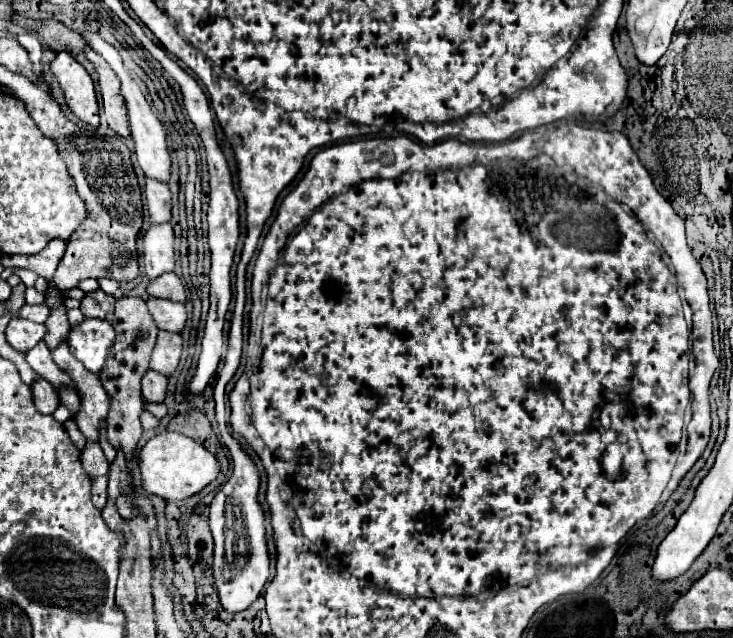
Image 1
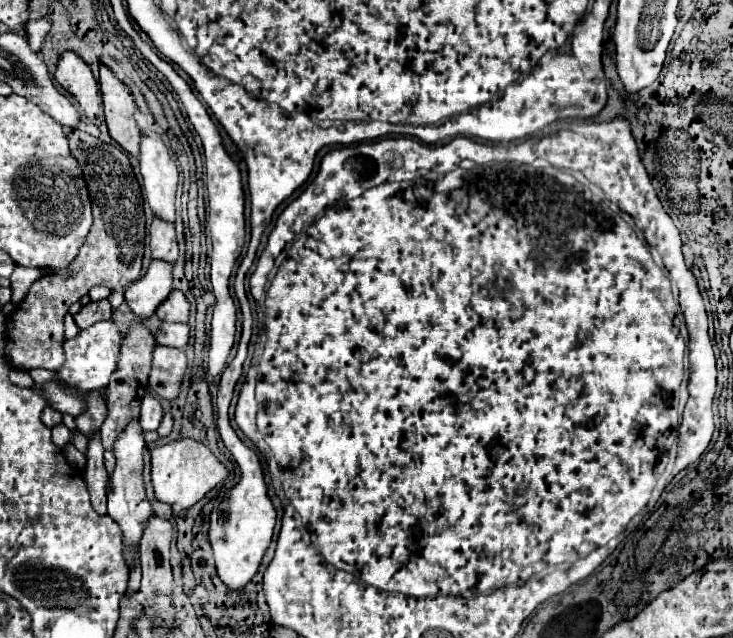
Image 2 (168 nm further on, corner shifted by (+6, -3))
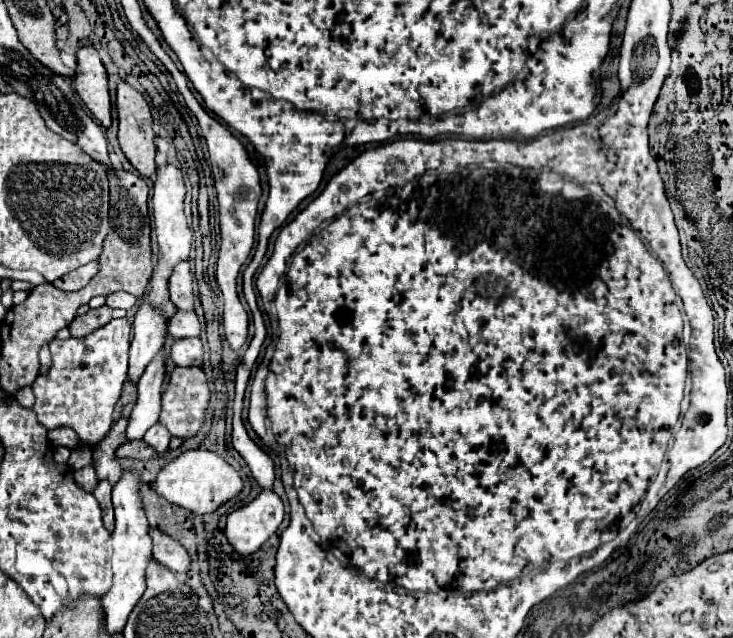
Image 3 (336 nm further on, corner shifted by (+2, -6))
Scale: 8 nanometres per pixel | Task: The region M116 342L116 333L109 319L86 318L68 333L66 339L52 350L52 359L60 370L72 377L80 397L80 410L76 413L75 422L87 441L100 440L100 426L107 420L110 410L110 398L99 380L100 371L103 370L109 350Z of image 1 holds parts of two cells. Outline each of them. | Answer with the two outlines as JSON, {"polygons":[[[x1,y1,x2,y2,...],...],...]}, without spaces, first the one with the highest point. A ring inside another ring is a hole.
{"polygons":[[[86,318,69,331,66,340,71,354,85,370,100,375,109,350,116,342,116,333,109,319]],[[62,339,51,353,55,364,72,377,79,391,81,404,75,417,78,429,87,441,98,442,100,426,103,420,107,420,110,410,110,398,100,383,99,375,85,370,85,366,73,357,66,339]]]}

